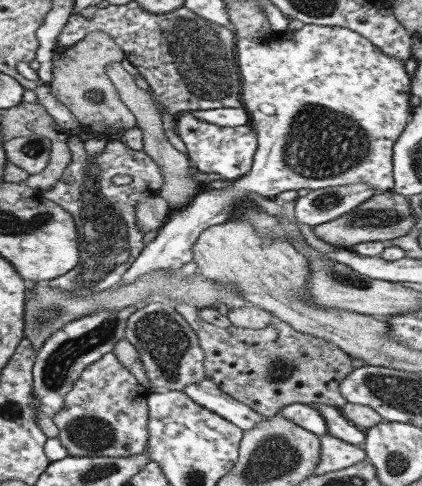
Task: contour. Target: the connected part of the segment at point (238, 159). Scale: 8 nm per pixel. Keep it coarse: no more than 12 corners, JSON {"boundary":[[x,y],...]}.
{"boundary":[[176,116],[196,169],[236,180],[258,145],[250,124],[220,127]]}

